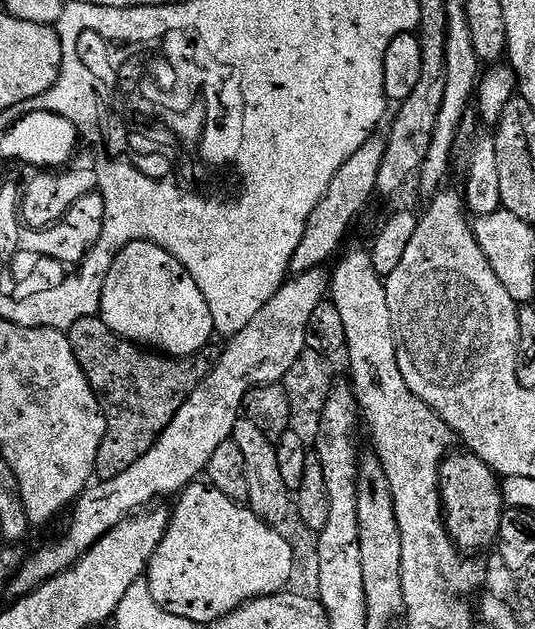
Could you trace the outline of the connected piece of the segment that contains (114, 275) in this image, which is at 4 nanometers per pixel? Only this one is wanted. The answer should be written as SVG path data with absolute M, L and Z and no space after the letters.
M131 243L115 258L105 277L99 315L105 325L109 325L109 329L113 329L113 333L122 339L129 339L136 345L154 349L168 357L200 354L211 335L216 334L205 293L197 289L197 281L193 281L187 270L169 253L165 253L165 249L152 243Z

